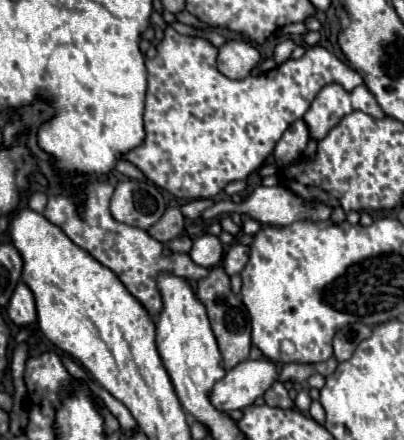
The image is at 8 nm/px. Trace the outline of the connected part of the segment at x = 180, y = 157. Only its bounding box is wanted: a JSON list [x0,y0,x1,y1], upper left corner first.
[122,26,362,198]

